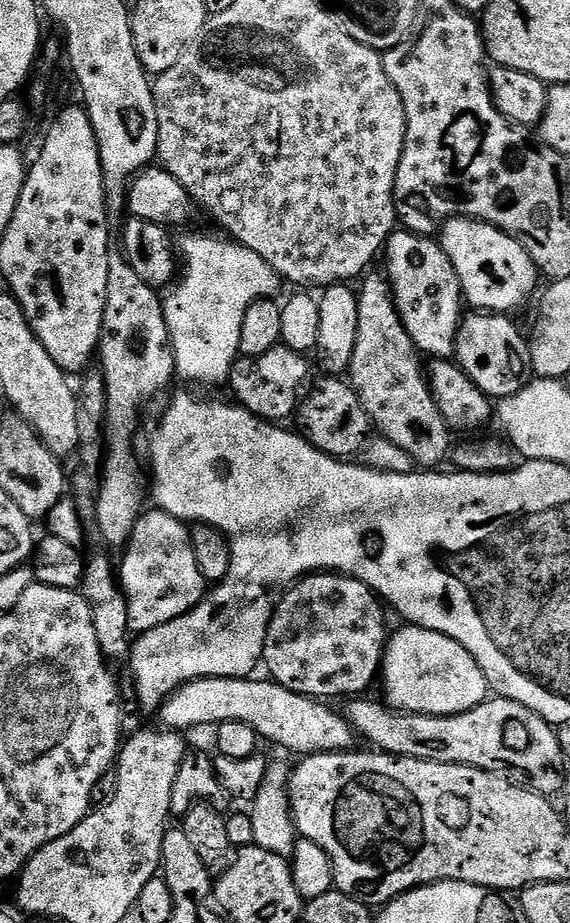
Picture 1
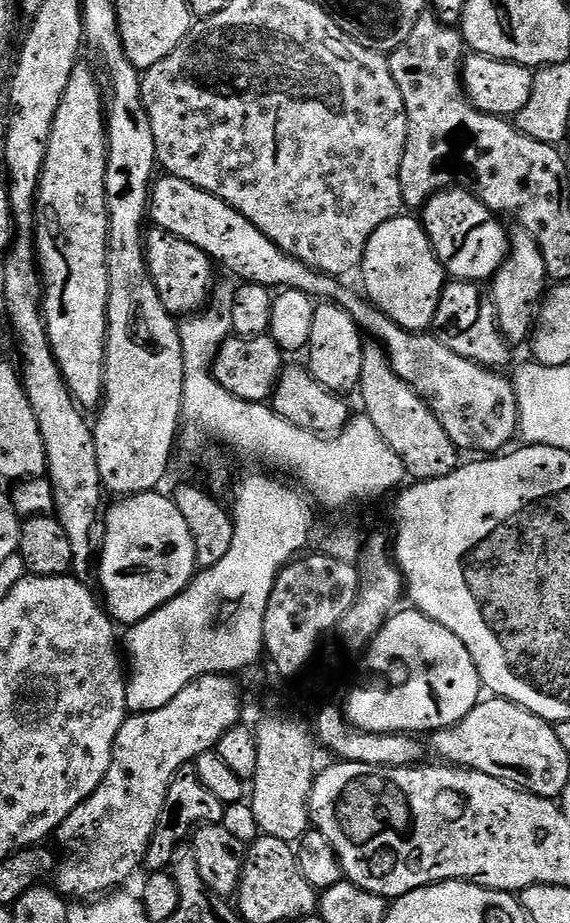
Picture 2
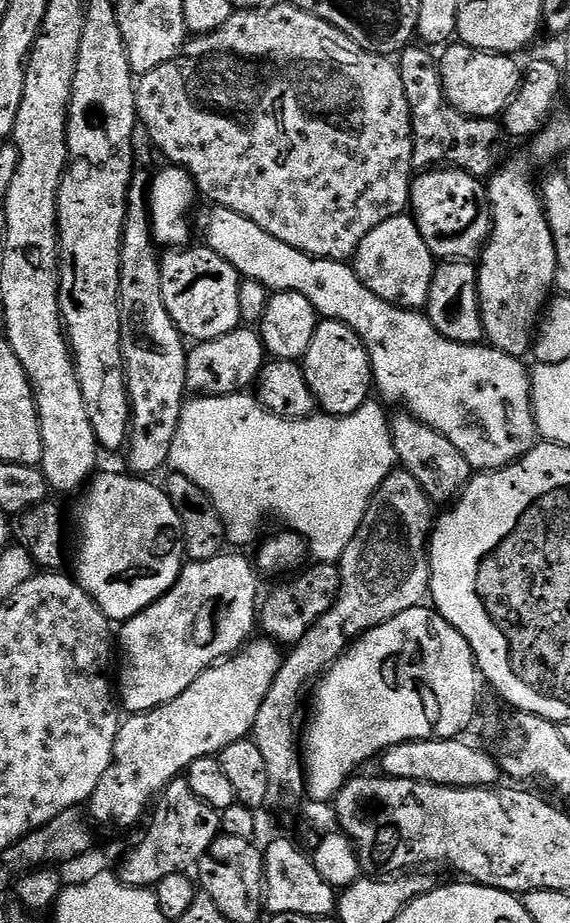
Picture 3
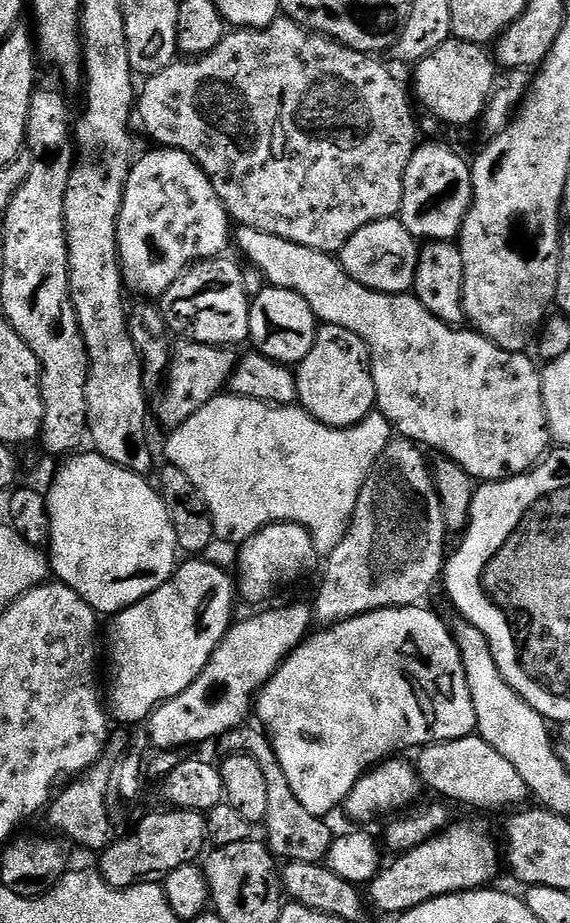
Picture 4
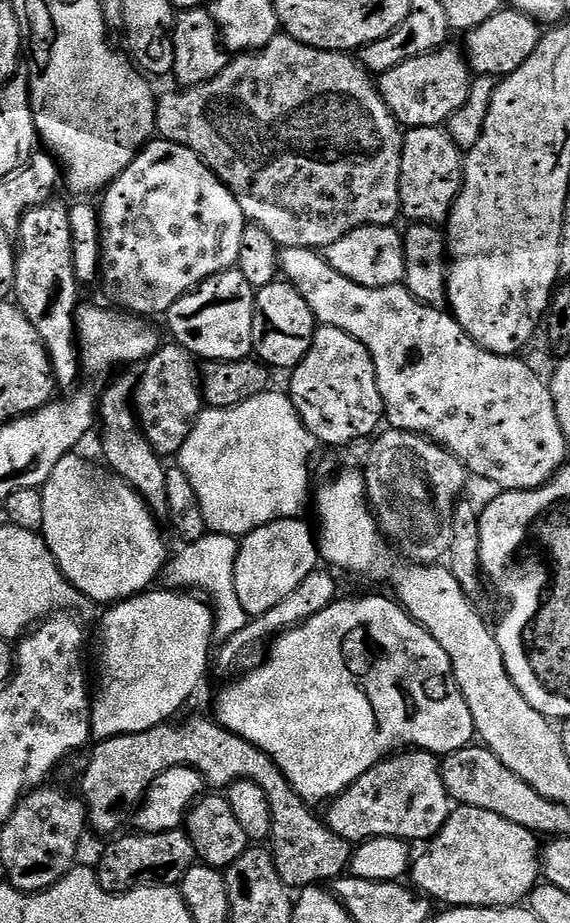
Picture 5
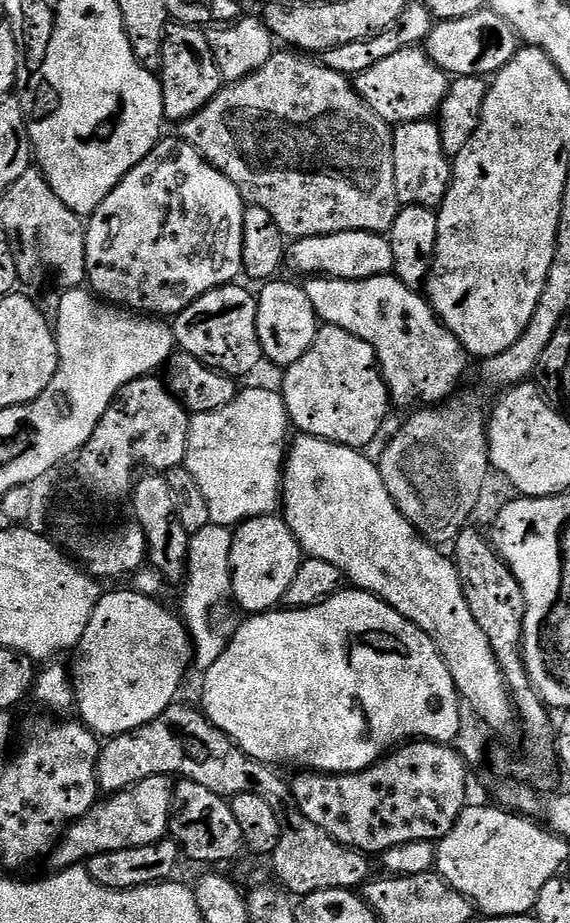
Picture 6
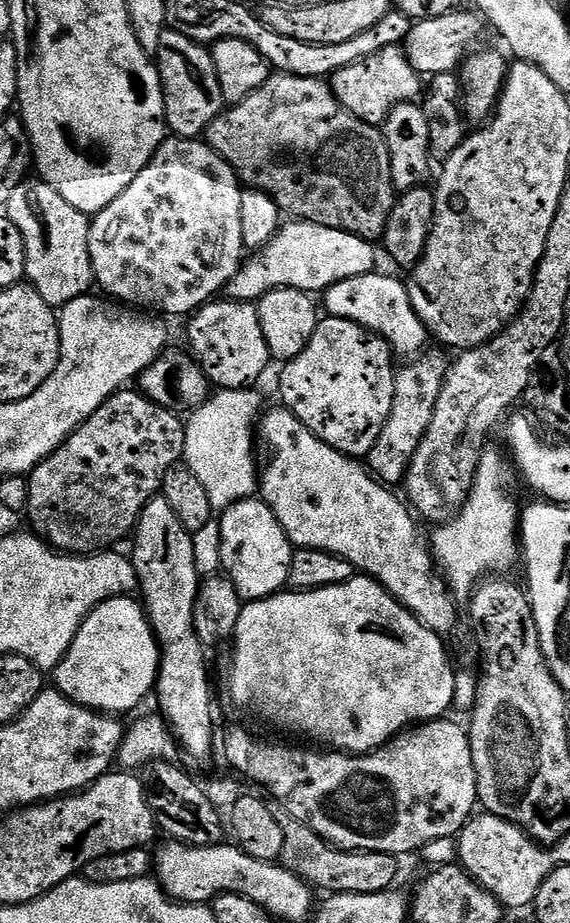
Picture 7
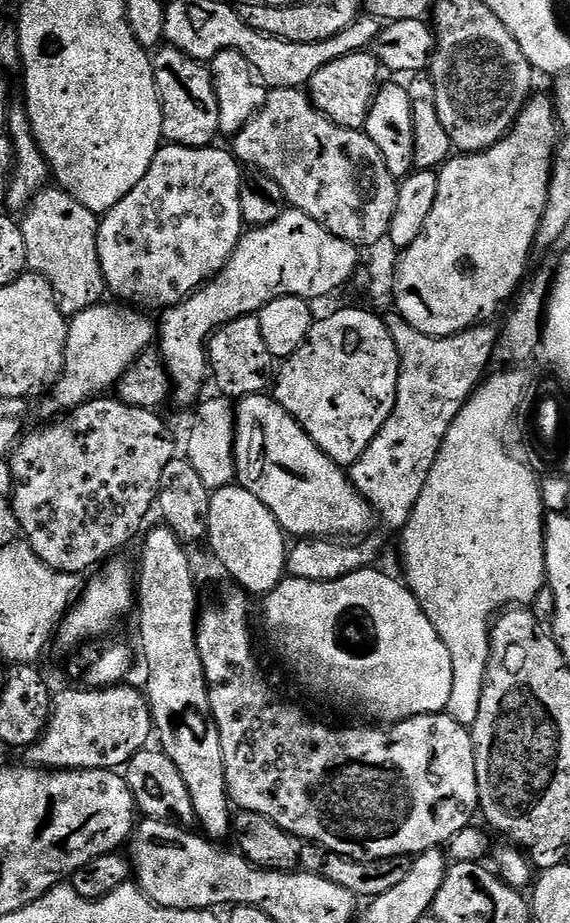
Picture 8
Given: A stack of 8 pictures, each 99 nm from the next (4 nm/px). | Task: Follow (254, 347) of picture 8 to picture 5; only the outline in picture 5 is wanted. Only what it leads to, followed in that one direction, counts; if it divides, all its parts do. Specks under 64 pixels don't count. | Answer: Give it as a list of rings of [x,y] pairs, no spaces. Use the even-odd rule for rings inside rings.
[[[229,270],[227,272],[219,272],[210,278],[206,278],[191,292],[178,298],[172,306],[170,306],[166,313],[166,320],[168,320],[168,328],[172,331],[171,339],[177,344],[181,344],[186,350],[190,350],[192,355],[199,358],[201,361],[207,362],[210,360],[246,360],[253,355],[254,349],[252,343],[254,342],[254,314],[256,313],[256,294],[257,289],[250,286],[250,282],[246,282],[246,278],[242,278],[239,270]]]

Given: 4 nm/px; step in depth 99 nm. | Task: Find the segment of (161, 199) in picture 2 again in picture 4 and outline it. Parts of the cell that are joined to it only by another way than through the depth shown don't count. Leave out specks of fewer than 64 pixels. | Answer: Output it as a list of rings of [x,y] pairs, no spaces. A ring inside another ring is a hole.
[[[243,226],[235,229],[234,244],[235,247],[236,244],[240,247],[241,254],[248,259],[247,263],[251,267],[257,268],[271,287],[294,290],[294,294],[302,294],[302,298],[306,298],[306,302],[310,302],[310,310],[314,310],[316,319],[321,325],[342,326],[342,330],[350,330],[350,334],[358,334],[358,338],[362,338],[362,342],[366,342],[368,352],[372,356],[372,377],[374,378],[374,390],[376,391],[376,408],[388,419],[393,429],[403,439],[411,440],[413,444],[423,446],[425,449],[437,448],[441,457],[458,462],[458,466],[462,466],[462,470],[466,470],[466,474],[470,474],[473,480],[477,482],[508,480],[512,476],[520,476],[523,472],[531,472],[548,455],[553,439],[551,432],[548,431],[548,415],[546,414],[542,382],[540,381],[541,369],[538,364],[536,368],[535,362],[528,357],[528,354],[524,352],[507,352],[494,342],[487,340],[478,331],[469,330],[464,326],[452,328],[448,324],[438,322],[438,318],[434,318],[434,314],[430,314],[430,310],[426,310],[426,306],[422,306],[422,302],[418,302],[415,295],[405,294],[399,296],[398,294],[375,292],[358,282],[354,282],[354,278],[350,278],[350,274],[346,274],[346,270],[340,265],[339,259],[327,252],[310,250],[306,246],[298,246],[286,238],[278,238],[274,234],[266,234],[257,228]]]

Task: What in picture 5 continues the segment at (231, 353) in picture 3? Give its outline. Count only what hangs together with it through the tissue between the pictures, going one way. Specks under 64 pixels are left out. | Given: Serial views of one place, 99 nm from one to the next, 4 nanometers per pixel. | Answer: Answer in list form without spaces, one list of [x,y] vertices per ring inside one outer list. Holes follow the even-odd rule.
[[[164,342],[153,356],[148,357],[143,368],[144,377],[139,377],[134,393],[136,418],[152,449],[162,458],[175,457],[182,450],[186,438],[190,438],[190,430],[202,411],[202,384],[198,379],[197,357],[181,344]]]

